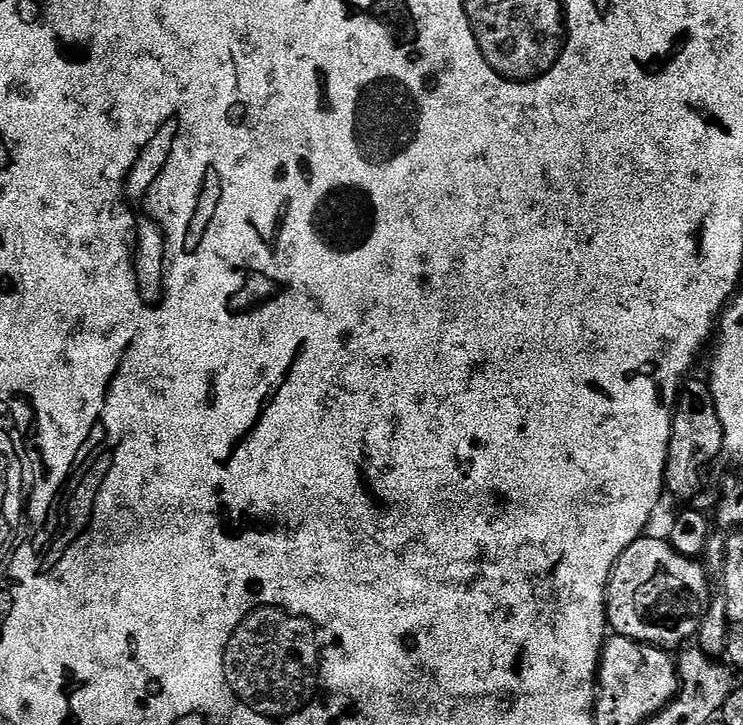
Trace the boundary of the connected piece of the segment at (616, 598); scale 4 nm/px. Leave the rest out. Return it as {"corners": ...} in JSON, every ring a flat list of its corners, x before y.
{"corners":[[645,534,636,540,618,558,608,579,608,596,604,609,608,612,608,627,615,635,625,636,643,644,653,644,665,650,679,649,697,635,704,614,710,607,708,600,708,576,699,559,683,556,672,549,667,539]]}

